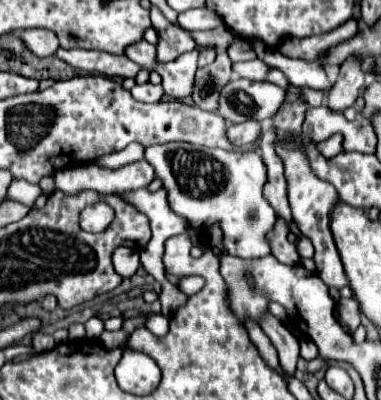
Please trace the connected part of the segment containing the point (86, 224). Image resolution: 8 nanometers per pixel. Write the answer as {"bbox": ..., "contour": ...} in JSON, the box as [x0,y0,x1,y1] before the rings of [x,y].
{"bbox":[81,202,113,232],"contour":[[[95,202],[81,212],[81,228],[85,232],[103,232],[113,222],[113,210],[105,202]]]}

